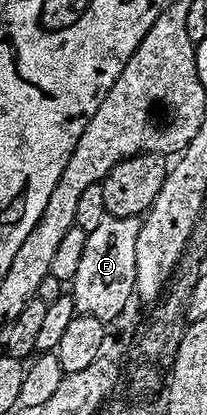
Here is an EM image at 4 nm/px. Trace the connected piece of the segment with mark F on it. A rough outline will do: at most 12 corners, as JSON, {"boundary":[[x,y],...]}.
{"boundary":[[138,217],[89,233],[71,284],[80,314],[108,321],[135,295]]}

